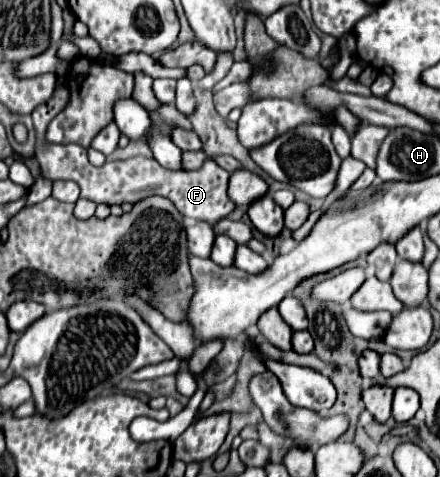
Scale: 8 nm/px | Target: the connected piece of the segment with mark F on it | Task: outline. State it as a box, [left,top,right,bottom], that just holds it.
[32,79,234,223]

